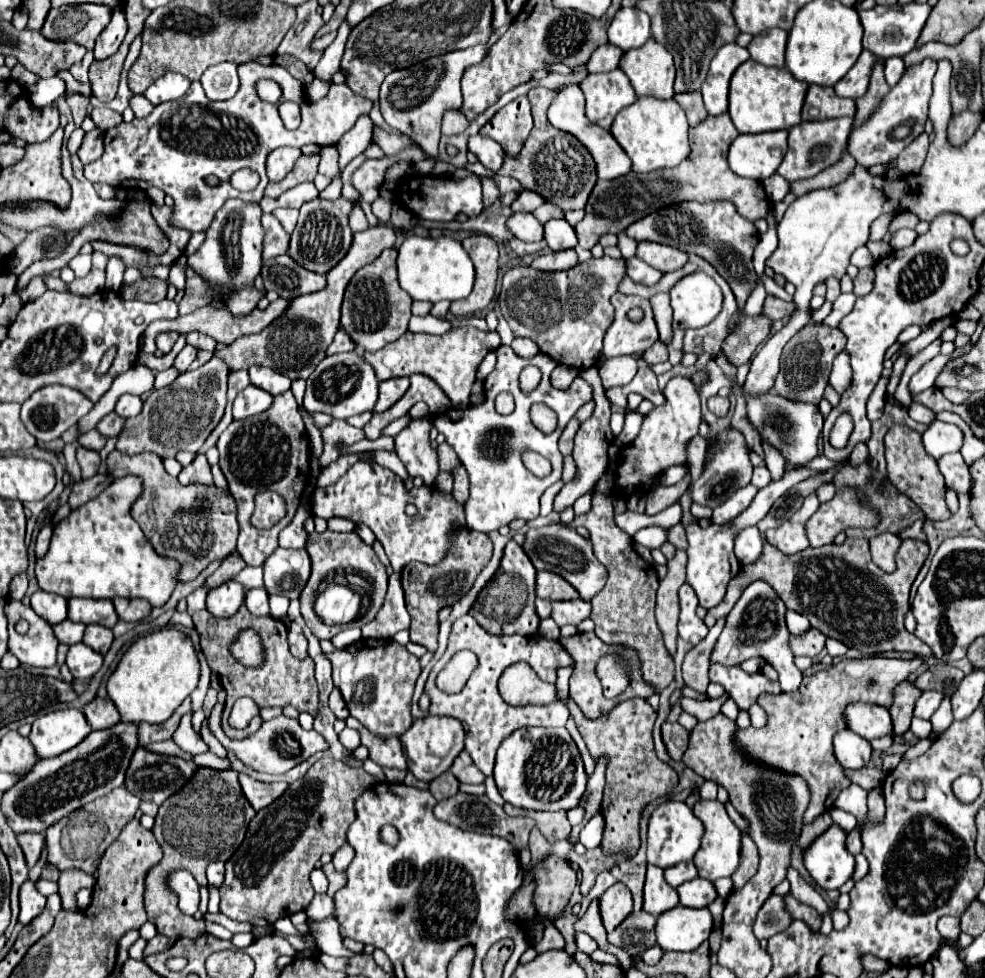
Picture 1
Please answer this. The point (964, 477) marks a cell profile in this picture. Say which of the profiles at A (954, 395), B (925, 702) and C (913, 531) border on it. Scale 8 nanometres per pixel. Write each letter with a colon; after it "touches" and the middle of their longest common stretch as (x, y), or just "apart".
A: apart
B: apart
C: apart

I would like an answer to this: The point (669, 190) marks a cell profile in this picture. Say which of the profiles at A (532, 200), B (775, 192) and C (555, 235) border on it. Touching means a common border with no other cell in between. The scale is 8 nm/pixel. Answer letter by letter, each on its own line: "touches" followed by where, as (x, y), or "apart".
A: apart
B: touches (766, 191)
C: touches (576, 236)

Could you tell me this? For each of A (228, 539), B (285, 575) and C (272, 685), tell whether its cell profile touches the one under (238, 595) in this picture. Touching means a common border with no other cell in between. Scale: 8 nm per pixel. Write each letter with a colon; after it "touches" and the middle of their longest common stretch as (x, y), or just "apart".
A: apart
B: apart
C: touches (222, 617)

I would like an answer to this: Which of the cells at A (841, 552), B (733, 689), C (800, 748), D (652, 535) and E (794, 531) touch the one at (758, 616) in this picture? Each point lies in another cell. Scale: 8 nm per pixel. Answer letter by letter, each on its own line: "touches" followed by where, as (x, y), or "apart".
A: touches (769, 585)
B: touches (725, 664)
C: touches (796, 689)
D: apart
E: apart

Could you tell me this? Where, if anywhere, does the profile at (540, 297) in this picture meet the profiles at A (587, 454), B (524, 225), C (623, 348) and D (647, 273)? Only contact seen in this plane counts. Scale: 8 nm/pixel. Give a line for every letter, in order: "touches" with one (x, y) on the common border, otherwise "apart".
A: touches (587, 367)
B: apart
C: touches (610, 321)
D: touches (626, 267)

